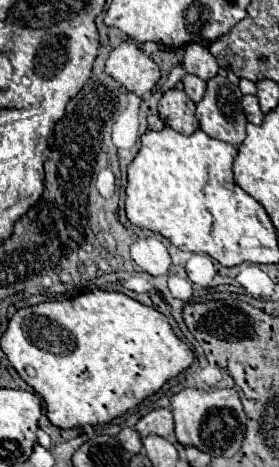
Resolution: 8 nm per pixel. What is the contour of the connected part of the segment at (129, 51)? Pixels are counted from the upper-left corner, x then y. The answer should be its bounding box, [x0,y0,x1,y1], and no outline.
[105,40,161,96]

